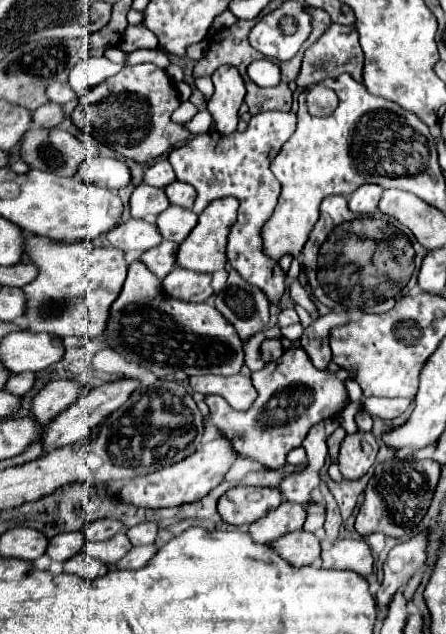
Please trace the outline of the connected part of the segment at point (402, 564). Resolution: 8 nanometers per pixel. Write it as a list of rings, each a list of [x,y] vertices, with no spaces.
[[[417,534],[401,544],[397,544],[385,564],[383,564],[383,572],[385,572],[385,578],[383,578],[383,584],[377,592],[377,608],[379,608],[379,614],[377,618],[385,618],[385,610],[389,608],[389,598],[393,598],[393,594],[397,590],[403,588],[403,584],[407,584],[407,580],[423,566],[425,562],[425,546],[427,546],[427,534]]]

